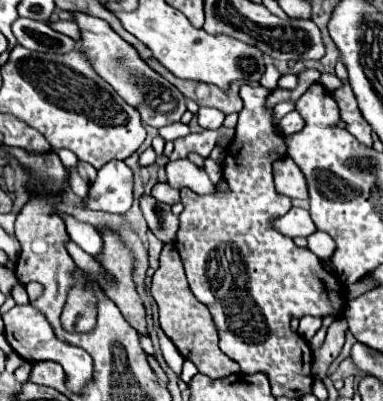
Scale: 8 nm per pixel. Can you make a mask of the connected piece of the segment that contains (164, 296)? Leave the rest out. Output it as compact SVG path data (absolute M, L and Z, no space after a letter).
M167 244L161 250L161 266L153 274L151 296L155 298L159 306L159 324L163 332L173 340L173 344L183 354L183 358L191 360L201 374L207 374L211 378L223 378L223 376L239 372L239 364L235 364L235 360L231 360L227 354L221 352L217 328L213 324L211 312L191 292L185 272L183 272L183 264L179 260L179 254L175 252L175 246Z

